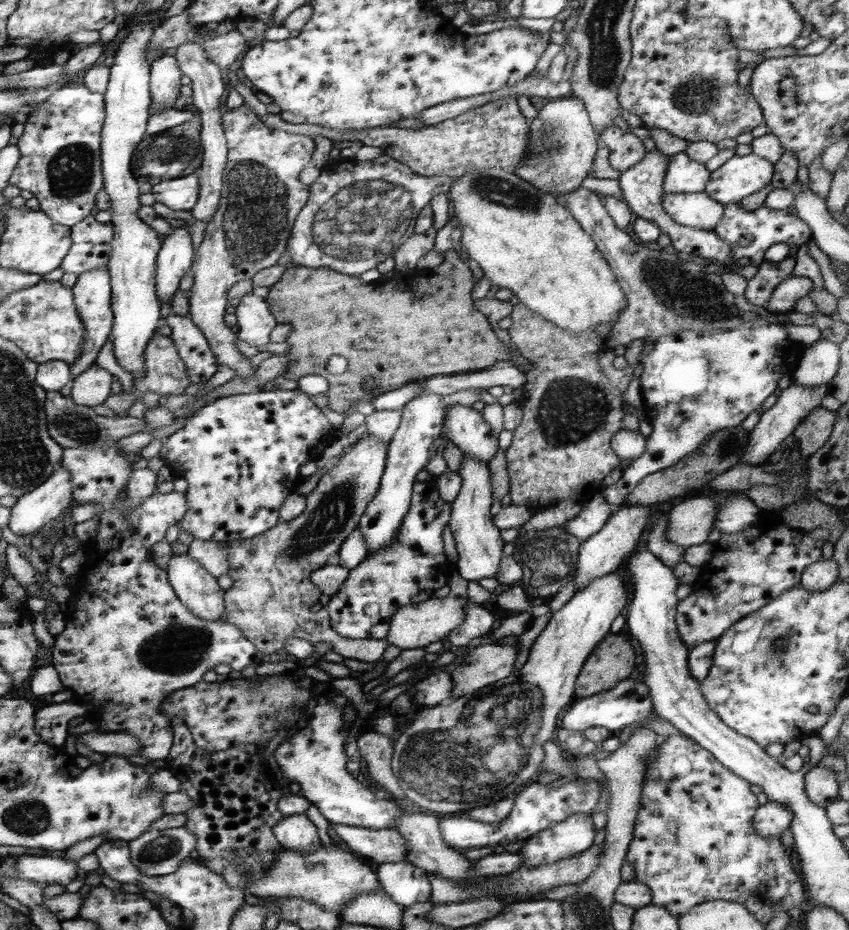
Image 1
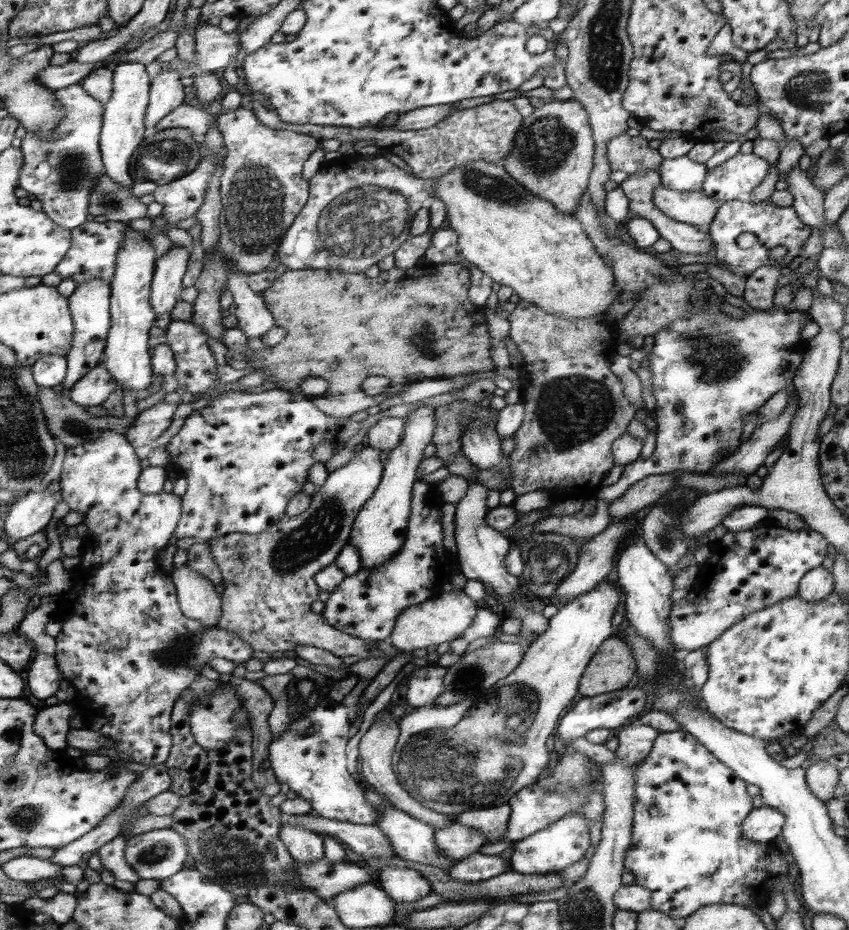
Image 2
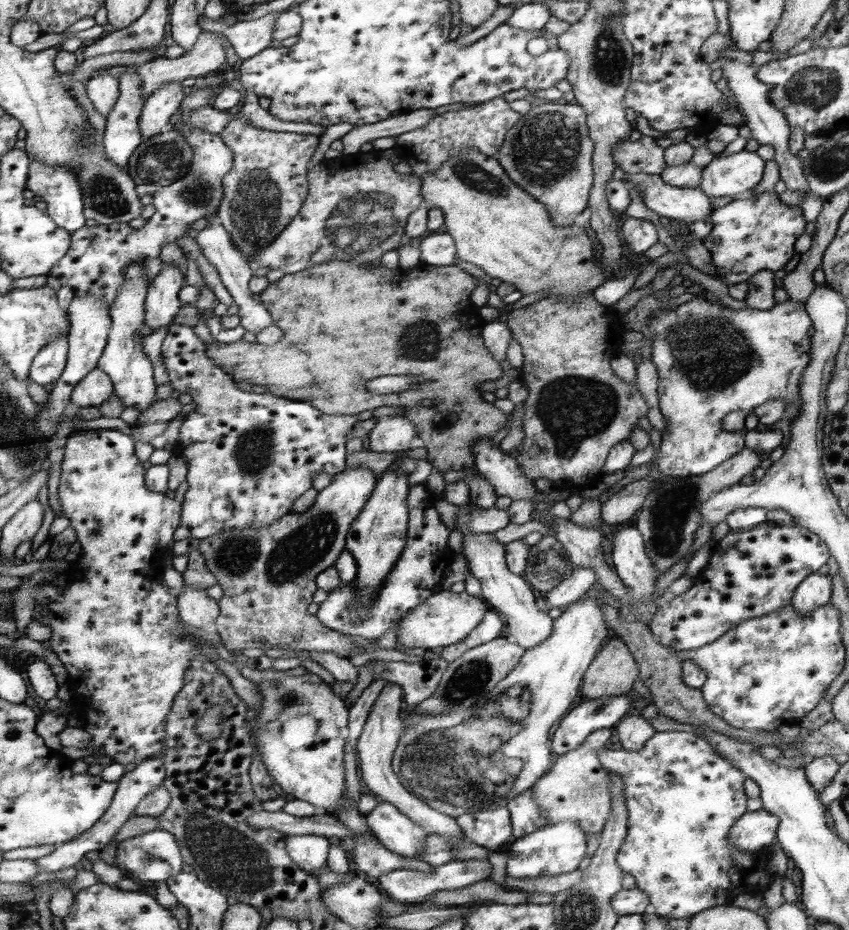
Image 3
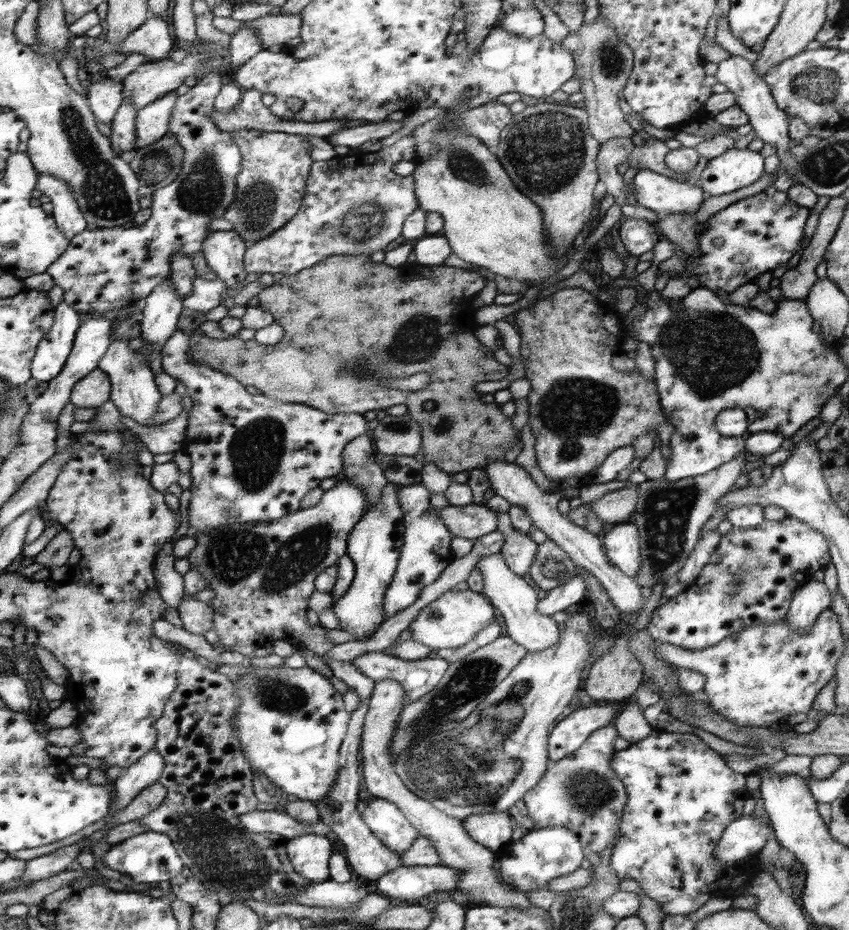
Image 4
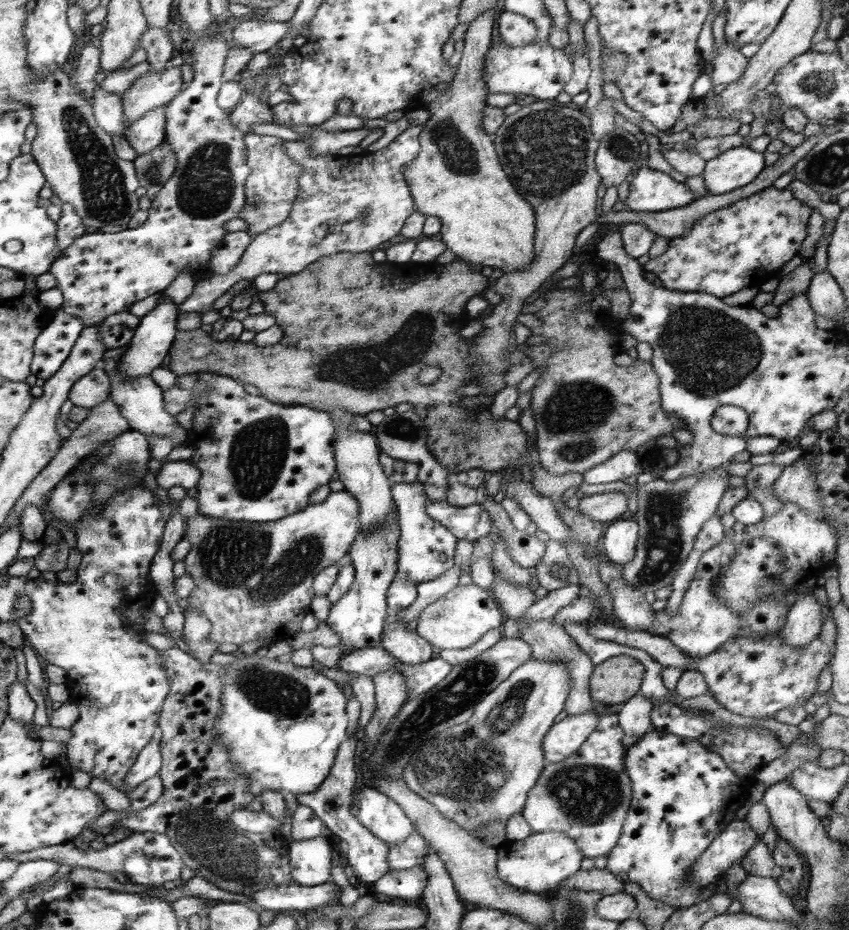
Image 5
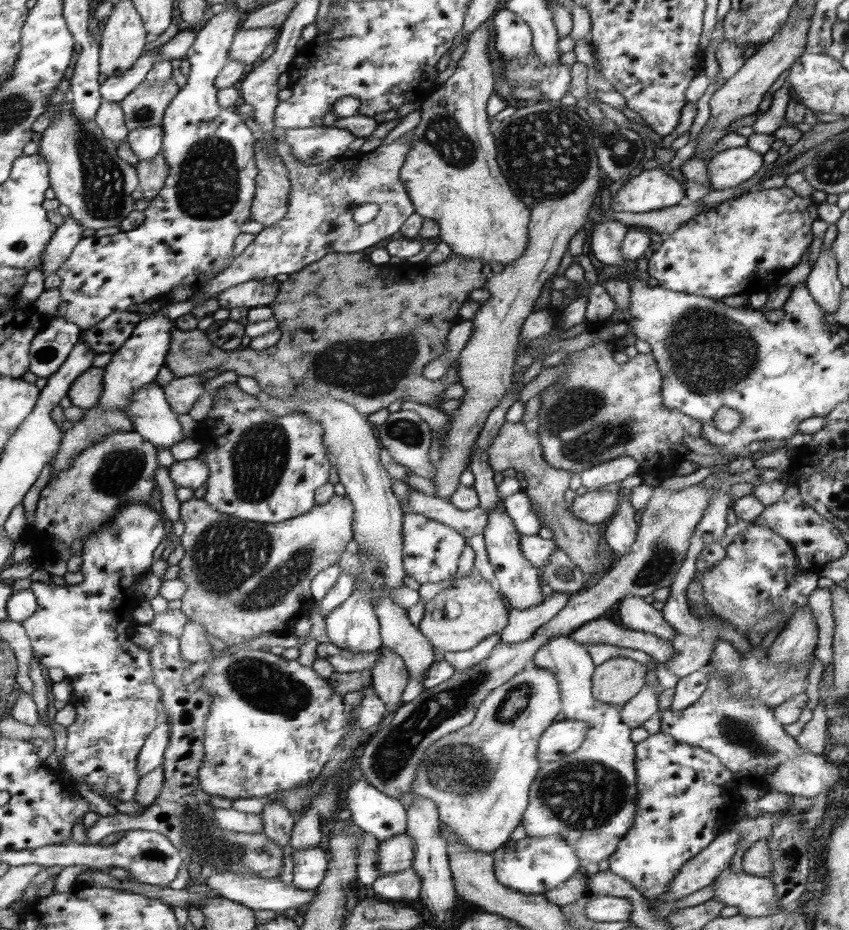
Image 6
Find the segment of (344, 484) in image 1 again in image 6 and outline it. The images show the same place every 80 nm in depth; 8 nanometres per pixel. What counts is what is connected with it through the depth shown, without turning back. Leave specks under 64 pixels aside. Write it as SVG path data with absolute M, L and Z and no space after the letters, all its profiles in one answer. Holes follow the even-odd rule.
M345 495L332 496L326 504L318 505L318 508L313 508L310 512L306 512L306 514L295 516L293 519L281 523L263 523L242 520L235 516L222 514L221 512L214 510L209 502L206 502L203 499L198 500L198 498L193 497L191 500L186 500L186 502L180 505L180 520L185 526L185 531L181 536L180 545L184 547L185 557L178 565L180 567L179 578L188 585L188 590L181 598L181 609L184 611L184 614L187 614L188 621L196 621L203 624L202 626L204 626L206 632L220 639L228 647L234 646L234 644L251 641L256 637L260 637L262 634L271 633L277 636L292 635L295 627L294 624L296 624L303 616L308 616L310 607L314 603L312 580L316 578L319 572L324 571L325 568L333 567L338 564L341 555L345 552L346 548L348 548L348 542L355 540L354 514L355 508L353 502Z

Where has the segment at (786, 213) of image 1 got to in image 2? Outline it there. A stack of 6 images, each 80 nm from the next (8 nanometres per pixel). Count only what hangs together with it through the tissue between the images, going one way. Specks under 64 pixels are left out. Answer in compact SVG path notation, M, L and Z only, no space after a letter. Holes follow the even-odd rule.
M767 198L762 202L742 202L738 199L726 201L718 208L715 219L710 223L708 234L713 242L712 253L717 260L728 264L733 273L748 277L762 265L786 265L790 264L792 260L797 261L802 251L802 245L808 240L810 232L811 227L798 218L794 208L774 206L772 201ZM742 232L752 232L757 236L758 241L752 247L742 249L736 243L736 238ZM776 246L785 246L787 253L782 259L770 260L768 252Z

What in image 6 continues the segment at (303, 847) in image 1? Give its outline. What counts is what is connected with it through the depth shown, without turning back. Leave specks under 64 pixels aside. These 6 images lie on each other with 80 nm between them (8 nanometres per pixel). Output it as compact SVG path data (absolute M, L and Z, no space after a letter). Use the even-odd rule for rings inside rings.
M306 848L306 850L294 850L292 852L294 863L293 885L300 890L314 890L320 887L329 871L329 856L326 849Z

